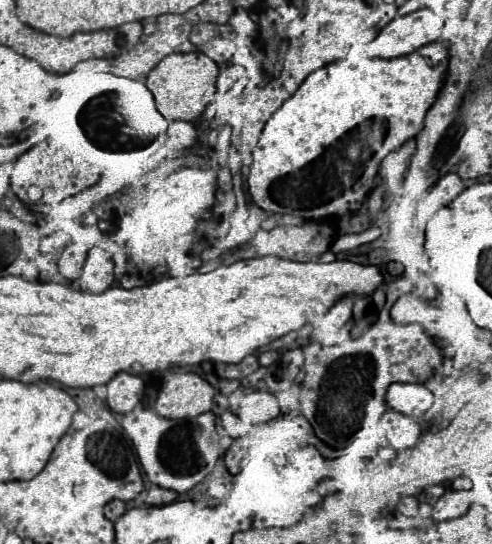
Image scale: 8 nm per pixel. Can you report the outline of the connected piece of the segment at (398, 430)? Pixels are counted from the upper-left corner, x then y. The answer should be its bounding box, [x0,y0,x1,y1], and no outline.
[381,409,421,451]

